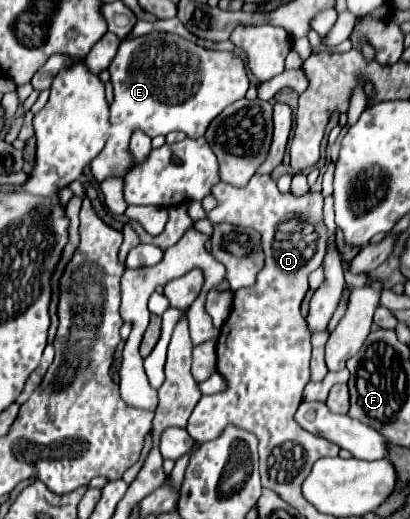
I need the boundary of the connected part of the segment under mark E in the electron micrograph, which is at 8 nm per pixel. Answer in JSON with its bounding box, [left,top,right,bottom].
[92,31,248,183]

